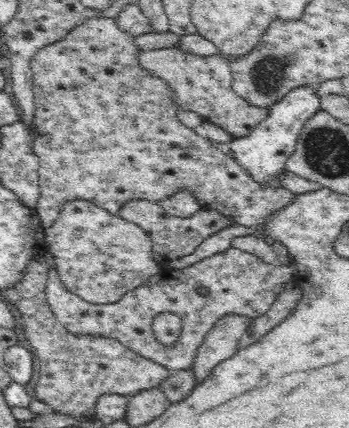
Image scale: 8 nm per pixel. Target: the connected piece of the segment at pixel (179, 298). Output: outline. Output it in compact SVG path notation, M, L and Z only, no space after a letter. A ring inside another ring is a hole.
M234 247L182 269L180 279L147 279L144 287L134 288L119 301L104 305L83 301L64 288L56 272L52 254L46 250L42 256L47 257L48 264L51 264L47 273L45 297L61 325L80 336L85 334L118 339L128 349L171 371L192 367L197 349L222 316L238 313L257 318L264 315L275 300L276 267L263 263L257 255ZM200 285L210 289L208 297L196 293L196 287ZM162 312L171 312L182 321L180 333L170 345L161 343L152 327L154 318Z

